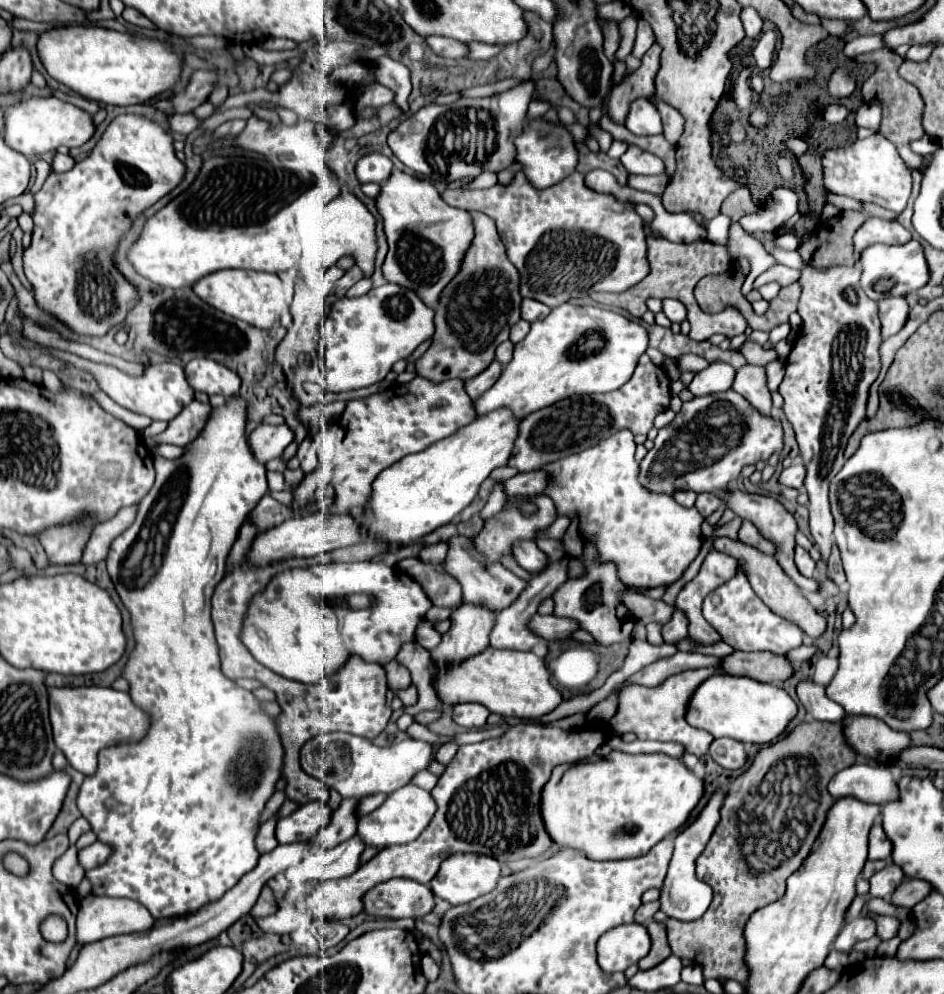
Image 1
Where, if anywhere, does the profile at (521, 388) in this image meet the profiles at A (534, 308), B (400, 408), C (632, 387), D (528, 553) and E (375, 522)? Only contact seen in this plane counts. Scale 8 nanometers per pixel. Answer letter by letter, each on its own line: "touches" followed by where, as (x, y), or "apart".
A: touches (542, 319)
B: touches (475, 409)
C: touches (588, 393)
D: apart
E: touches (499, 407)

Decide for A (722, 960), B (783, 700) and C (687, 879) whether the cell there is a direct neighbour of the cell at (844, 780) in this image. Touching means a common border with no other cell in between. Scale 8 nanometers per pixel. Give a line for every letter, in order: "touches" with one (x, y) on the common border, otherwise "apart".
A: touches (832, 777)
B: apart
C: apart

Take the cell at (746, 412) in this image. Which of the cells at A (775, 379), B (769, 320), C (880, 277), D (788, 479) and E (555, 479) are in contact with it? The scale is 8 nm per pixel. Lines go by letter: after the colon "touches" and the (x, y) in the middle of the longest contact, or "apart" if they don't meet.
A: apart
B: apart
C: apart
D: apart
E: touches (650, 488)

